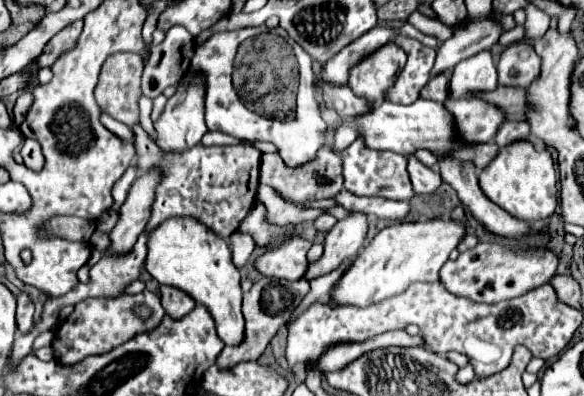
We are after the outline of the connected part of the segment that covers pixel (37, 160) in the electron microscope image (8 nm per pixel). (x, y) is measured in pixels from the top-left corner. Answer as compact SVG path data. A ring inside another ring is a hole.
M25 139L23 147L21 147L21 155L23 155L23 161L25 161L25 165L29 169L33 169L33 171L41 171L43 169L45 157L41 153L39 143L35 143L35 139Z

